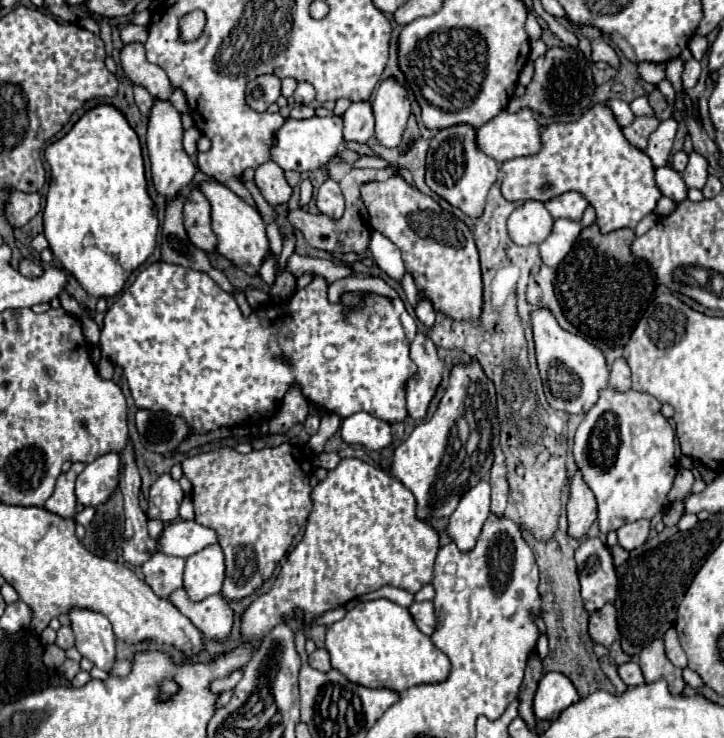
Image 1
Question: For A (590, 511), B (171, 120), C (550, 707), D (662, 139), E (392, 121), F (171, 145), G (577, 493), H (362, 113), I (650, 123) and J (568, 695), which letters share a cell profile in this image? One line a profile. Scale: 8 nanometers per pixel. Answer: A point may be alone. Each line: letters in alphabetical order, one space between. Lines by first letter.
A G
B F
C J
D
E
H
I

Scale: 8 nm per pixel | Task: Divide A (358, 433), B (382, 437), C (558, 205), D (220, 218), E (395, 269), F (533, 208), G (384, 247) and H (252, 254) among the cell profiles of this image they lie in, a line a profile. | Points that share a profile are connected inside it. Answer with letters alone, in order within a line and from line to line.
A B
C
D H
E G
F

